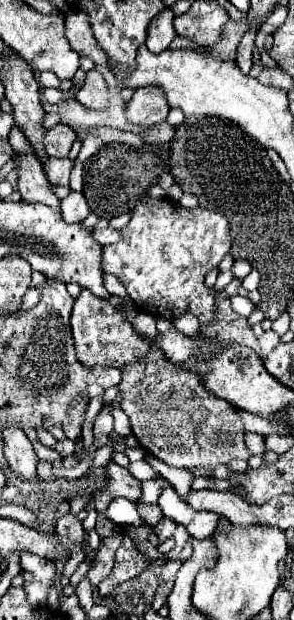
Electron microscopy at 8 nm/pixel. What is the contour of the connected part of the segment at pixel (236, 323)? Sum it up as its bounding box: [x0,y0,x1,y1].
[100,198,260,354]

